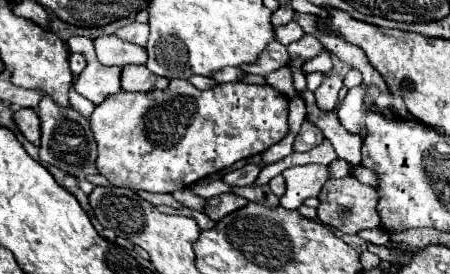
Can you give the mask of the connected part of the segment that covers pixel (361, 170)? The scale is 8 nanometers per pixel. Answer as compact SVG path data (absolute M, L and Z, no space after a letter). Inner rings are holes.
M356 166L354 168L354 176L360 180L360 182L364 182L364 184L370 184L372 188L378 188L378 174L374 174L372 170L368 170L368 168L364 168L364 166Z

